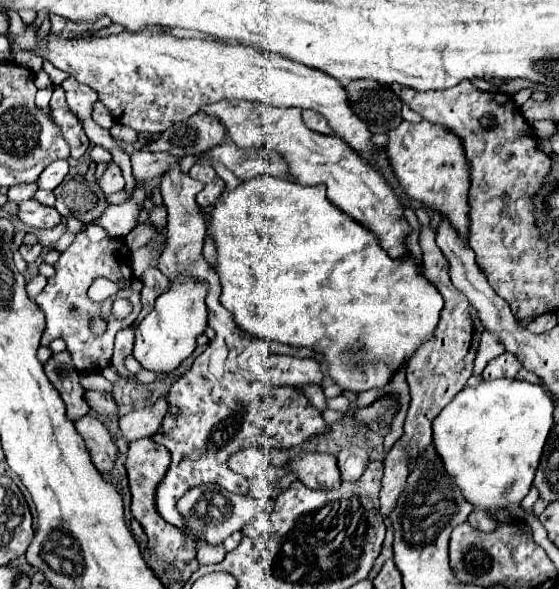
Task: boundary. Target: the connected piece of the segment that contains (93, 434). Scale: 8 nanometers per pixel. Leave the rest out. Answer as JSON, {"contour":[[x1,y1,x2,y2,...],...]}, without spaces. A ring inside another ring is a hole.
{"contour":[[85,414,77,420,77,432,83,436,95,468,101,474,109,472,117,458,117,446,113,442,111,434,107,432,105,424,99,422,97,418,91,418,89,414]]}

